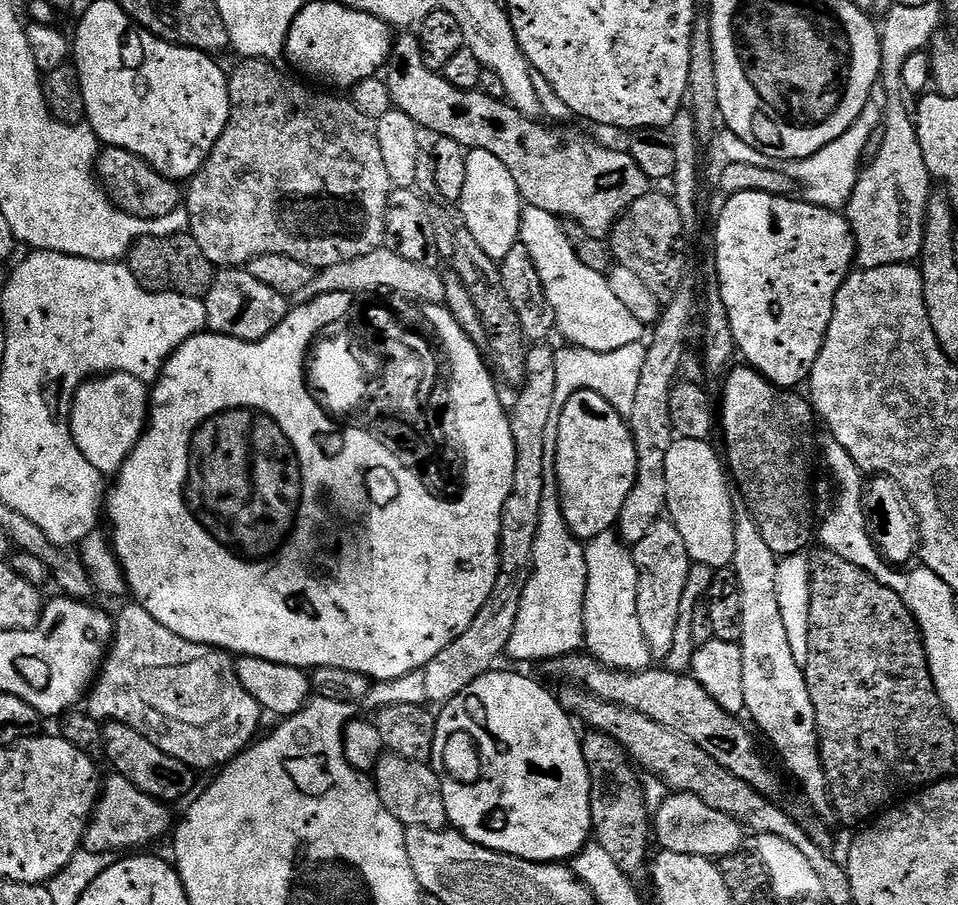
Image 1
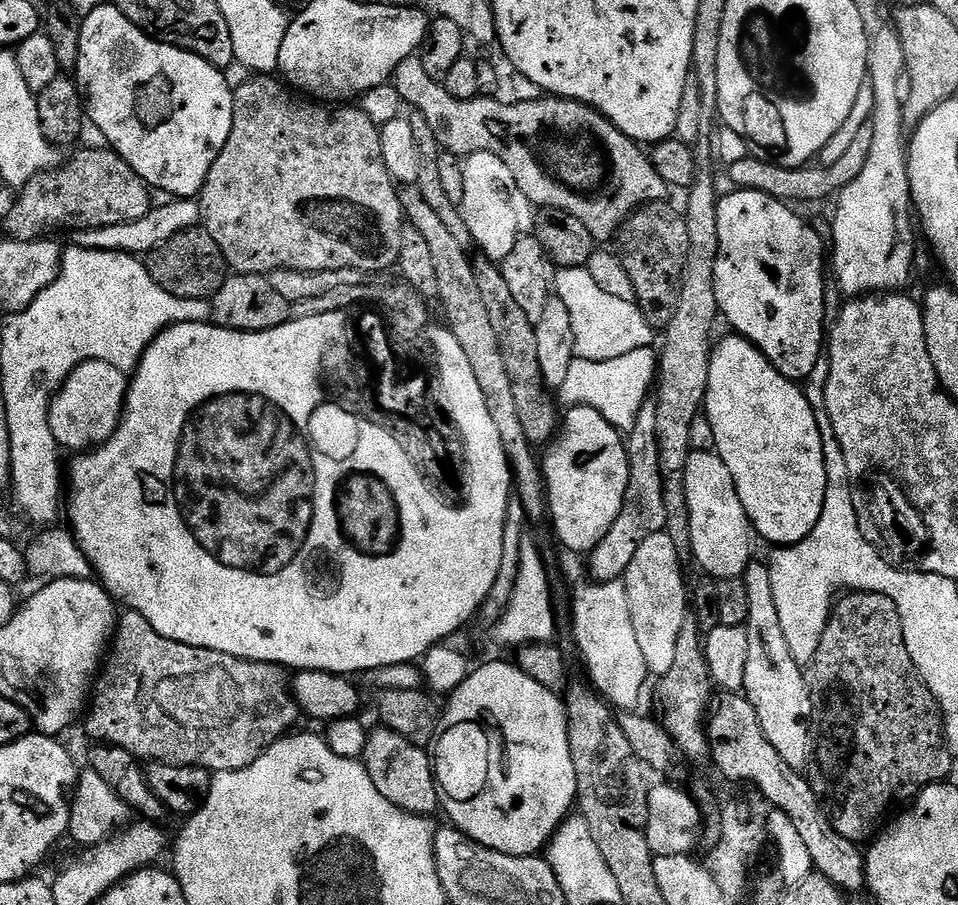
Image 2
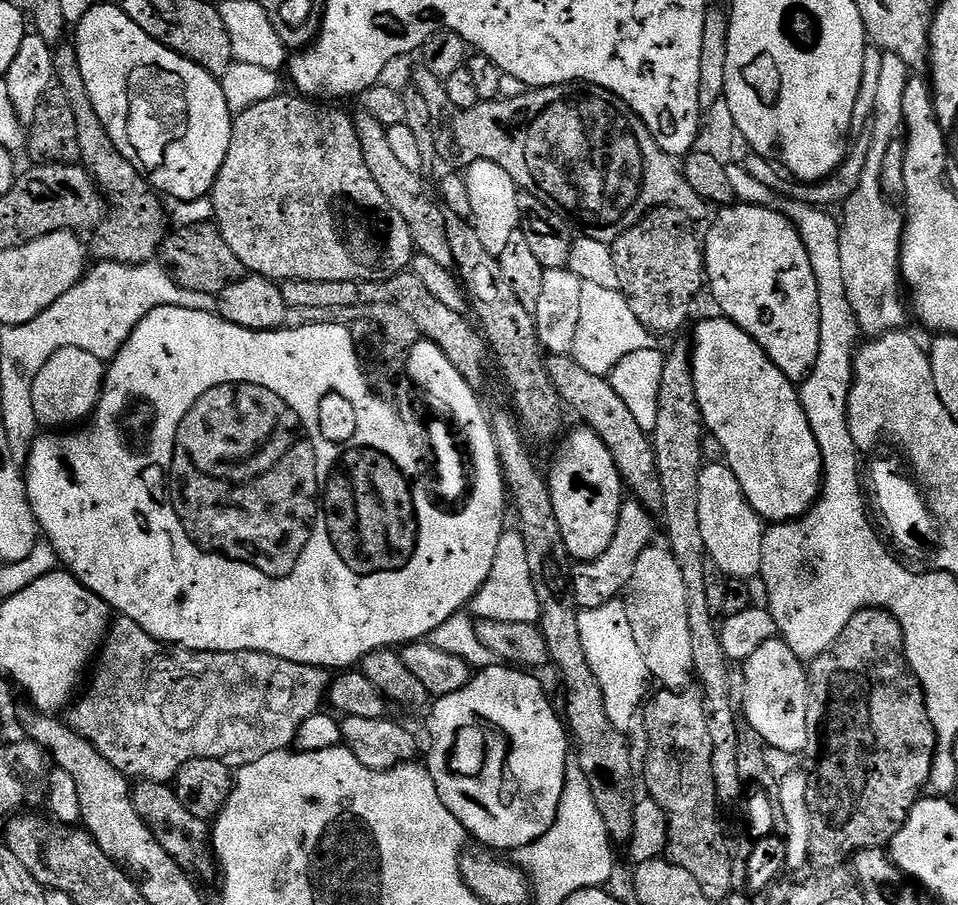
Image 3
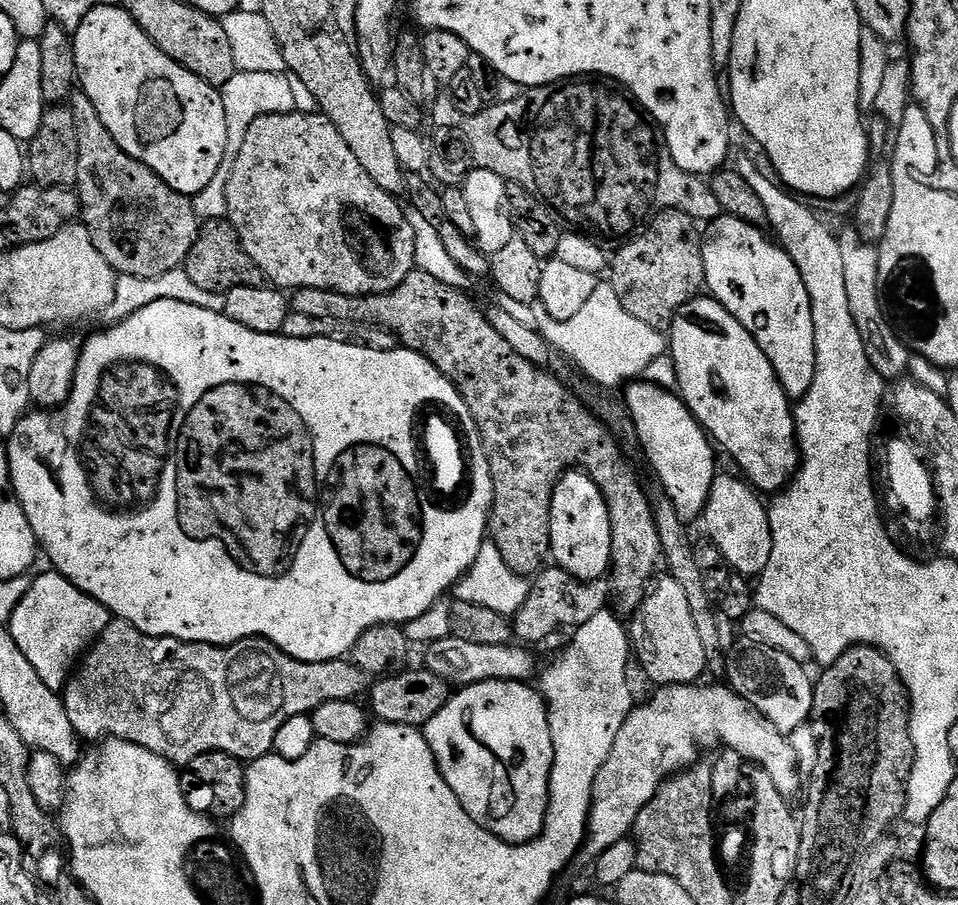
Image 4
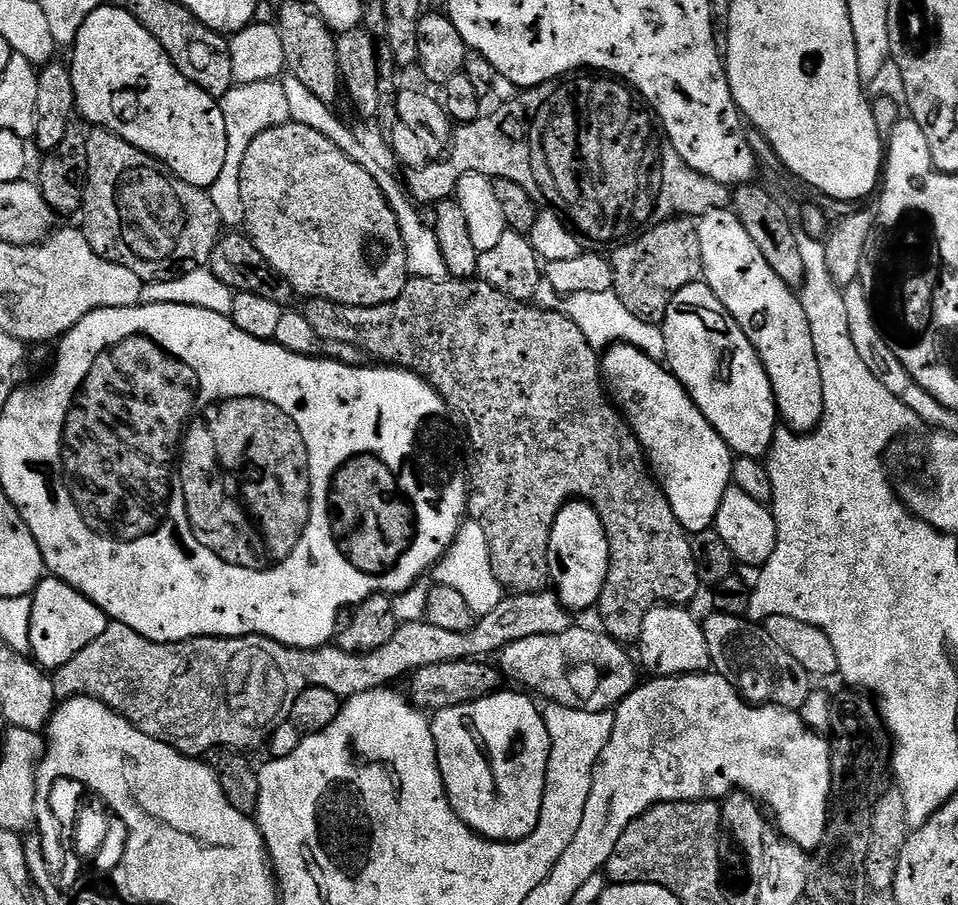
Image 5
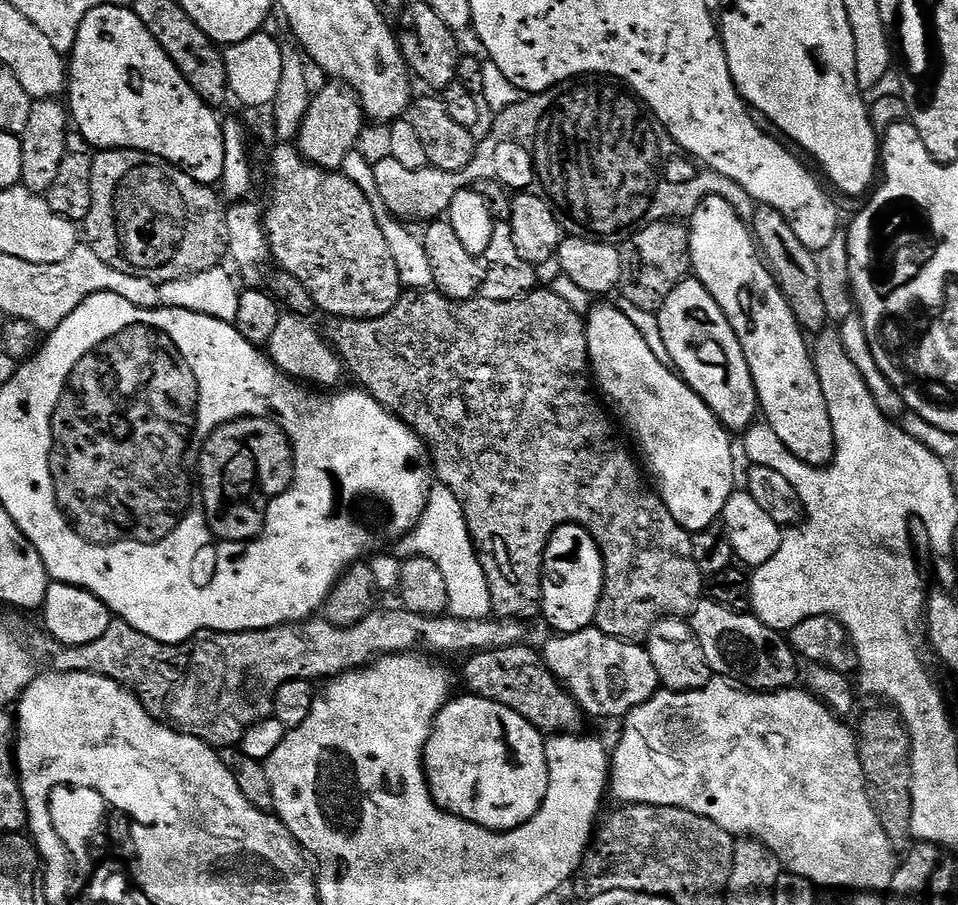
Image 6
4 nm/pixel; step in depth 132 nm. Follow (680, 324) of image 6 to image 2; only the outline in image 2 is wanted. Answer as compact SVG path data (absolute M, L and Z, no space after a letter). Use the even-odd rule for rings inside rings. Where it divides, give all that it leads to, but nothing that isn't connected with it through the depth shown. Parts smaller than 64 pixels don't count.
M728 334L724 341L717 343L710 358L710 378L708 379L708 393L704 399L703 415L710 422L710 430L714 430L714 449L716 455L726 462L726 470L730 470L730 478L734 478L734 486L738 490L738 498L742 498L742 510L746 510L748 520L752 524L755 535L769 540L772 546L787 546L797 544L806 539L818 526L818 518L822 516L822 506L828 489L828 475L824 461L824 443L822 434L818 430L818 418L814 418L814 410L810 406L805 389L795 380L788 380L772 365L757 349L739 334Z

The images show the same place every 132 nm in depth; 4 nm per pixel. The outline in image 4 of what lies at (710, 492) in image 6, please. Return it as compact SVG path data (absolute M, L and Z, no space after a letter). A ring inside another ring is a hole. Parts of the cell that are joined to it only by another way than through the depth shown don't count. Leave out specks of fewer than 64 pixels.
M632 382L623 392L622 403L628 409L628 417L634 422L638 448L644 451L653 474L668 491L665 492L666 499L674 506L680 520L699 521L704 514L710 486L718 475L718 452L713 441L675 391L660 388L657 384Z

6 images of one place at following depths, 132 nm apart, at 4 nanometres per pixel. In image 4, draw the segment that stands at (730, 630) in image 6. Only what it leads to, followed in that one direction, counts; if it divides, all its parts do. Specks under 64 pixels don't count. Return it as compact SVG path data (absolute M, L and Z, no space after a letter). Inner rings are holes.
M743 638L737 639L733 648L727 649L728 675L727 683L732 691L758 712L778 731L789 734L809 723L812 715L813 677L808 677L809 669L794 662L790 654L774 650L770 646L758 646Z

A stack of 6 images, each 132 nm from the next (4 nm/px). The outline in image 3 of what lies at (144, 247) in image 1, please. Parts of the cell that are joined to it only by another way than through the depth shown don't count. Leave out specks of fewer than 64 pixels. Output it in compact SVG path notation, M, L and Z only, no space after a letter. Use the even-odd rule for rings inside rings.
M215 223L188 224L175 232L176 229L165 239L158 256L163 267L171 274L172 280L178 282L178 286L195 292L219 294L226 290L226 286L244 279L246 269L243 262L238 254L234 254L234 250L230 250L230 246L226 246Z

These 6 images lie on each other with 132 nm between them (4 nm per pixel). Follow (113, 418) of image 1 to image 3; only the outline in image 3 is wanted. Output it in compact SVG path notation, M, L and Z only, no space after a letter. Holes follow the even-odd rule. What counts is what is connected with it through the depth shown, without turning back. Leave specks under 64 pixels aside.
M58 350L58 354L51 356L46 366L38 370L38 378L34 378L32 397L37 425L49 424L49 429L60 430L87 421L100 400L105 371L105 361L94 358L94 354L86 354L86 350Z

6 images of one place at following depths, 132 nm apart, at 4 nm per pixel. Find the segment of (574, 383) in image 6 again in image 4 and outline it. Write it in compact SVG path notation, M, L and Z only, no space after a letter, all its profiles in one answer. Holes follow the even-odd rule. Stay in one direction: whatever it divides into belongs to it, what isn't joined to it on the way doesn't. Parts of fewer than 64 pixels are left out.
M414 270L393 292L373 296L351 296L330 290L297 288L291 293L290 308L291 311L311 316L329 316L360 324L380 324L393 332L403 347L422 354L451 384L456 385L470 410L471 421L482 441L492 471L494 494L488 517L488 536L491 543L498 546L506 566L510 566L510 570L520 576L535 577L545 567L544 556L546 560L550 552L548 519L556 484L566 472L576 469L587 472L588 477L602 490L612 523L610 596L615 611L621 617L631 617L640 609L640 603L650 585L664 568L664 547L660 541L660 527L656 524L653 501L648 501L635 466L624 457L625 449L621 441L613 436L599 415L595 411L588 412L587 406L558 377L551 376L541 365L531 364L522 358L522 354L510 350L506 338L494 330L485 309L480 309L468 295L467 291L446 286L446 282L438 282L438 278Z

